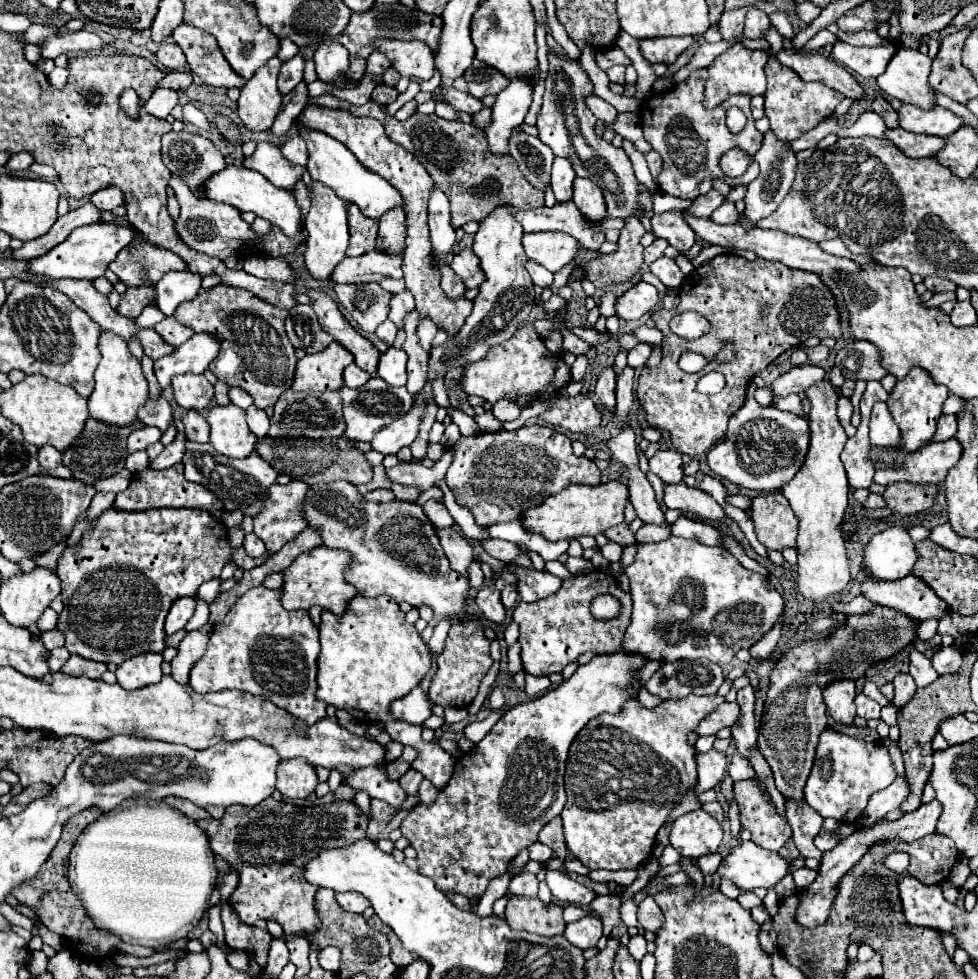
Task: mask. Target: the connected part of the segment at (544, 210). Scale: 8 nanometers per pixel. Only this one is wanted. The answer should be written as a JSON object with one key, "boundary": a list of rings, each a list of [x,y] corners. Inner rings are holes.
{"boundary":[[[556,203],[550,207],[538,207],[538,209],[512,209],[514,219],[520,221],[524,227],[524,233],[536,233],[536,231],[562,231],[580,241],[586,249],[598,253],[598,249],[604,243],[604,233],[594,231],[588,227],[588,219],[582,217],[582,213],[576,209],[574,203]]]}

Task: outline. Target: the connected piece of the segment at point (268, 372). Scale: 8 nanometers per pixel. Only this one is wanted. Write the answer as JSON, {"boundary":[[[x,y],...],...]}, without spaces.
{"boundary":[[[216,285],[208,291],[200,289],[192,301],[182,303],[174,313],[174,319],[190,327],[194,333],[208,333],[218,337],[220,353],[210,363],[210,371],[220,381],[226,381],[226,385],[248,391],[256,407],[272,407],[276,399],[286,389],[290,389],[294,381],[296,355],[284,331],[286,309],[278,309],[276,305],[262,301],[246,289]]]}

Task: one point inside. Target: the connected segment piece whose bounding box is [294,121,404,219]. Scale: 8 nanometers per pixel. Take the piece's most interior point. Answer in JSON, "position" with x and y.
{"position":[330,163]}

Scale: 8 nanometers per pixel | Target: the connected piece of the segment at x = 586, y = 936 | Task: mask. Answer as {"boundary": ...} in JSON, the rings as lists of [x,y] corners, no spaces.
{"boundary":[[[586,915],[586,917],[566,925],[564,937],[572,945],[578,945],[580,949],[596,947],[598,939],[602,937],[602,921],[598,917],[594,917],[594,915]]]}

